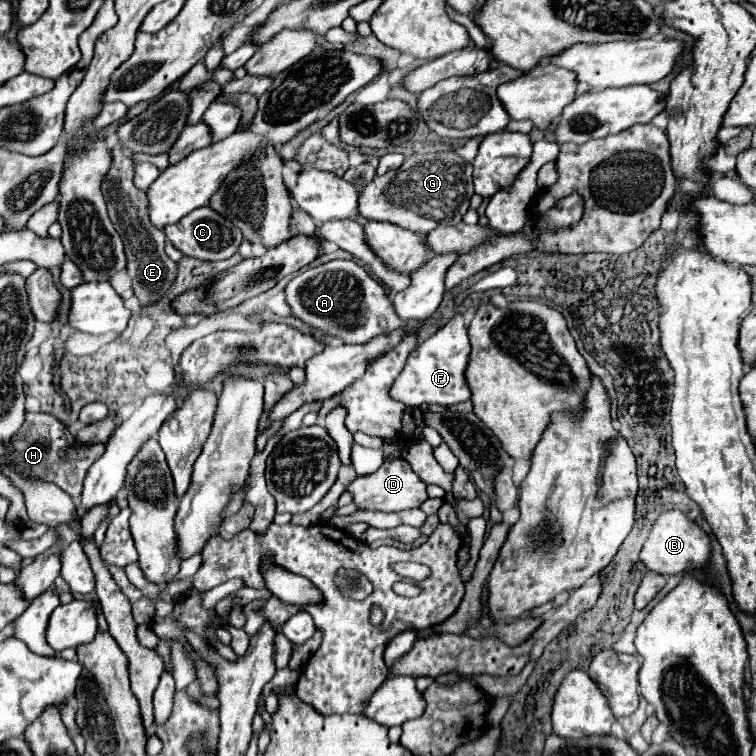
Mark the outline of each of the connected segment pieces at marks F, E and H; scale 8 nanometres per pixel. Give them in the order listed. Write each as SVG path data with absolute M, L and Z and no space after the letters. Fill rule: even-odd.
M458 312L446 326L442 326L436 334L424 340L408 356L404 370L400 372L400 376L394 380L390 388L390 396L406 406L420 406L420 404L450 406L450 404L466 402L472 396L464 378L468 358L470 358L470 340L464 326L464 318Z
M116 146L112 150L114 156L114 164L110 168L110 172L106 174L106 180L102 184L102 194L106 196L106 204L108 204L108 214L110 220L116 228L116 232L122 236L124 248L126 248L126 256L128 256L128 276L132 278L132 288L134 294L140 300L140 306L152 306L158 300L162 300L174 280L176 280L176 262L172 262L166 252L166 236L160 228L156 228L150 218L148 218L148 198L144 192L140 192L134 186L134 164L132 160L124 154L124 150L120 146Z
M26 412L26 420L20 428L20 432L10 440L12 452L4 454L4 460L10 468L14 468L20 476L28 480L42 480L52 482L58 488L62 488L66 494L70 494L74 500L80 498L82 482L88 472L88 468L104 454L104 444L92 444L84 448L74 448L76 438L70 434L70 430L52 414L46 412ZM58 438L66 438L64 452L66 456L58 456Z

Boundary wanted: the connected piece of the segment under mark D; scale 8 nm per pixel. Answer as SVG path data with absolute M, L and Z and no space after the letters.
M404 458L386 460L376 472L368 476L356 476L346 490L352 494L358 510L374 510L374 512L400 512L408 508L418 508L426 498L426 484L418 478L412 466Z

